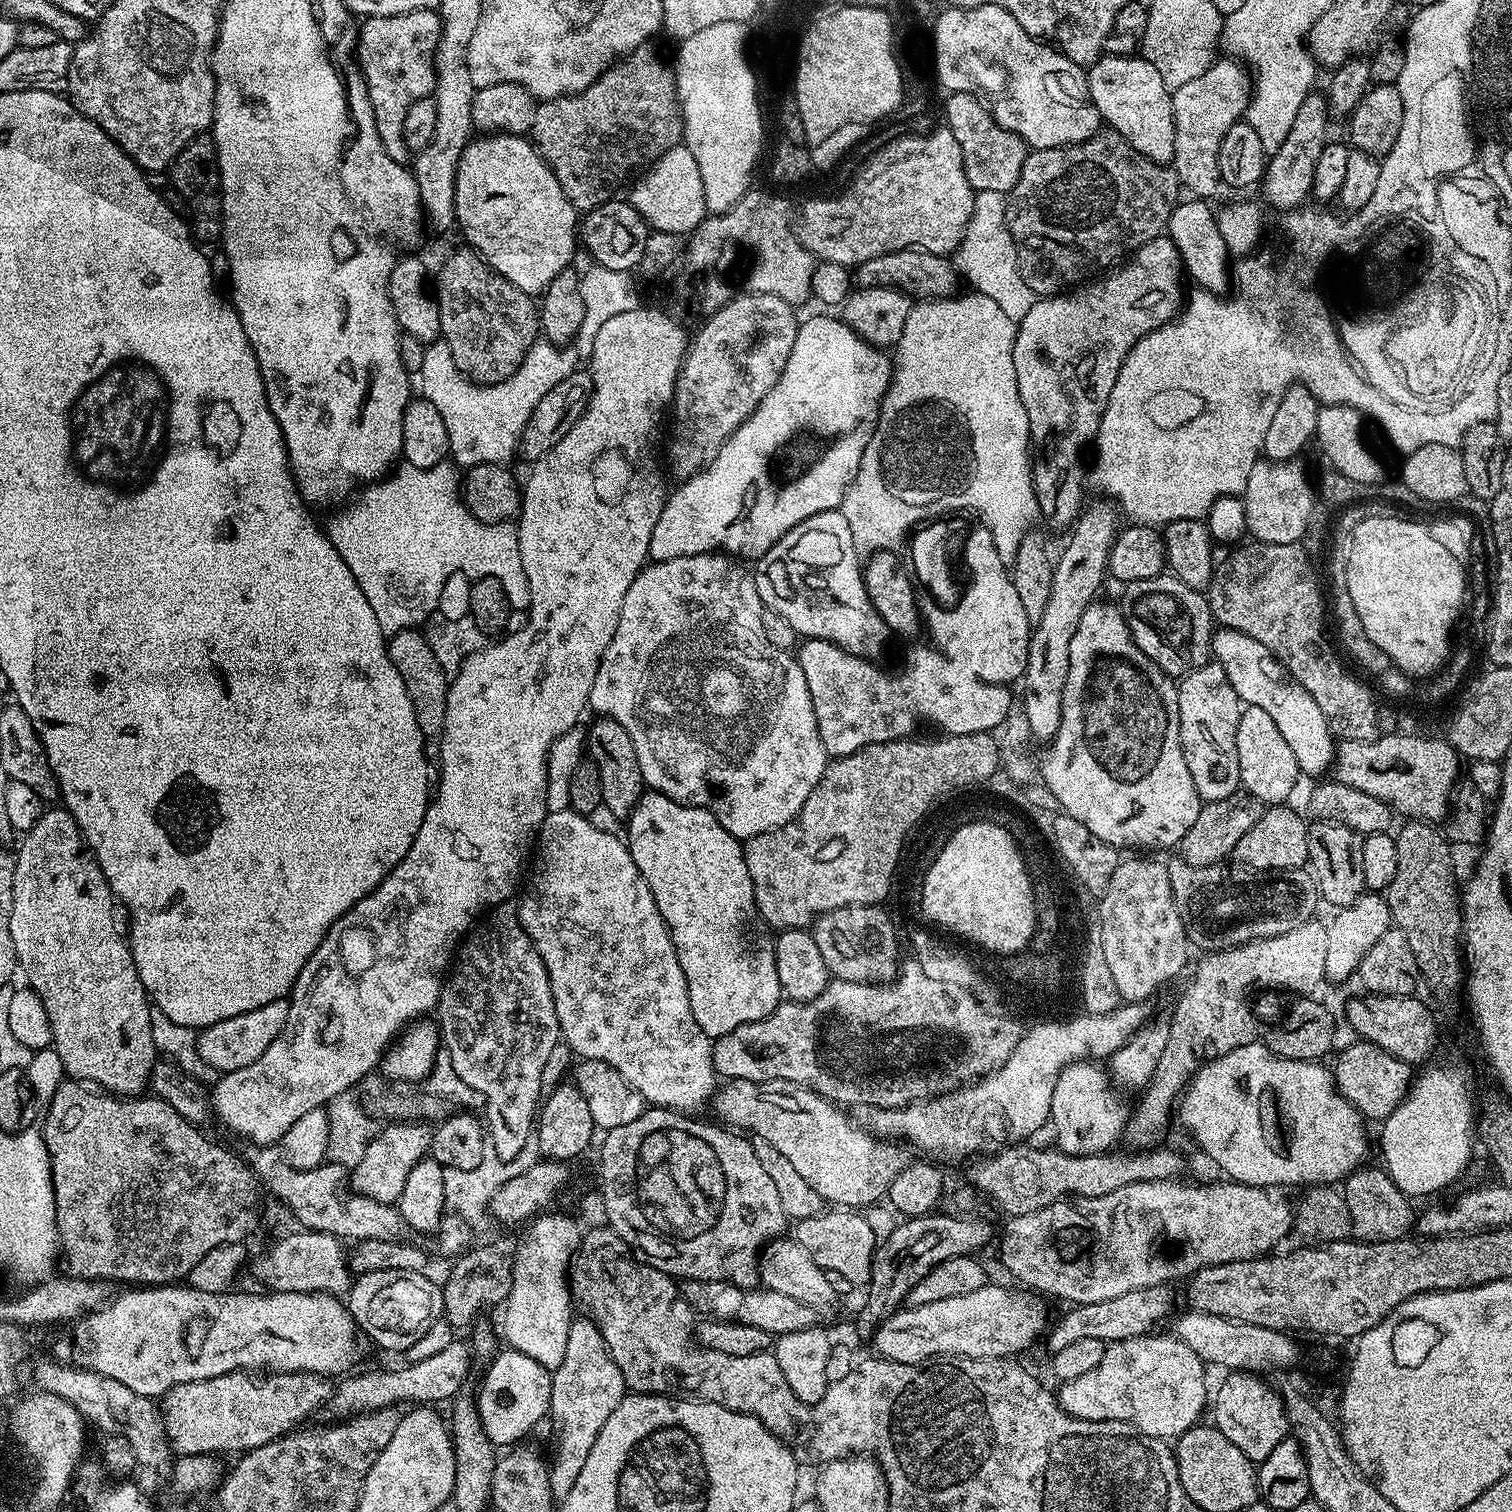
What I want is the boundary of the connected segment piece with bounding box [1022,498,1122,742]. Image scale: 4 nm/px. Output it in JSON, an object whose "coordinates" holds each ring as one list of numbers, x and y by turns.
{"coordinates":[[1099,499,1092,505,1089,503,1071,525,1072,537,1052,569,1048,609,1042,614,1042,622,1031,629,1028,638,1028,665,1022,677,1022,707,1029,720,1031,735,1036,740,1044,740,1043,742,1050,742,1056,737,1062,718,1062,694,1066,690,1066,674,1070,674,1070,638,1074,638,1074,630,1078,630,1082,614,1086,614,1088,605,1093,603,1095,597,1092,595,1099,590,1100,583,1106,577,1108,555,1121,527,1122,516,1117,505,1111,499]]}

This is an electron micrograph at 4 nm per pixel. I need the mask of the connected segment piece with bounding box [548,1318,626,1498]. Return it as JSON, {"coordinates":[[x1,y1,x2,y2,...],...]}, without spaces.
{"coordinates":[[591,1318,573,1319,566,1342,566,1358,552,1372,552,1393,548,1403,552,1428,556,1431,556,1453,550,1456,548,1477,553,1497,562,1498,570,1492,582,1466,586,1466,586,1454,594,1446,606,1418,618,1410,625,1398,626,1385,622,1370,608,1352,606,1342]]}

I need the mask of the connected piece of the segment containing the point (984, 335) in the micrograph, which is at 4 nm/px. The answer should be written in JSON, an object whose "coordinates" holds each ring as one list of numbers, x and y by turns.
{"coordinates":[[979,294,960,295,924,298,913,303,910,314,906,318,906,326,902,326,900,343,895,345,894,348,894,356,896,352,897,357,895,356,892,370,892,384,895,387,908,388,908,393,897,404,888,402,883,405,880,418,876,421,876,429,872,431,872,437,868,439,866,450,859,453,858,474,848,488,847,494,844,495,842,505,847,523,852,520,852,512,856,512,856,504,860,504,860,496,864,496,864,492,860,492,860,488,868,488,868,480,880,480,880,488,884,488,884,492,888,492,888,496,892,496,892,500,896,500,896,504,900,504,900,524,904,524,904,528,900,528,900,532,905,534,906,537,917,526,923,525,933,518,943,517,945,514,959,513,968,504,976,504,976,510,977,508,984,508,984,512,988,512,987,519,992,520,992,524,996,524,996,512,1004,512,1004,508,1000,508,1000,504,1032,504,1033,500,1036,499,1036,491,1032,485,1028,416,1024,413,1018,382,1014,374,1014,354,1012,353,1012,343,1016,340,1014,321,1006,318,1005,312,990,298]]}

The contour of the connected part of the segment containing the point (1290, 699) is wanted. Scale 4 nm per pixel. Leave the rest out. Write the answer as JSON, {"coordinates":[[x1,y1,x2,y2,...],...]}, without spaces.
{"coordinates":[[1220,626,1212,634,1211,655,1215,663,1226,670,1226,678,1230,678,1230,686,1234,686,1241,701,1245,705,1262,706,1262,710,1274,718,1282,738,1290,742,1290,750,1294,750,1294,758,1305,777,1320,776,1331,769,1337,741,1328,726,1326,714,1322,714,1318,702,1306,694,1304,687,1292,678,1271,650,1262,646,1258,638,1250,638,1250,634]]}

